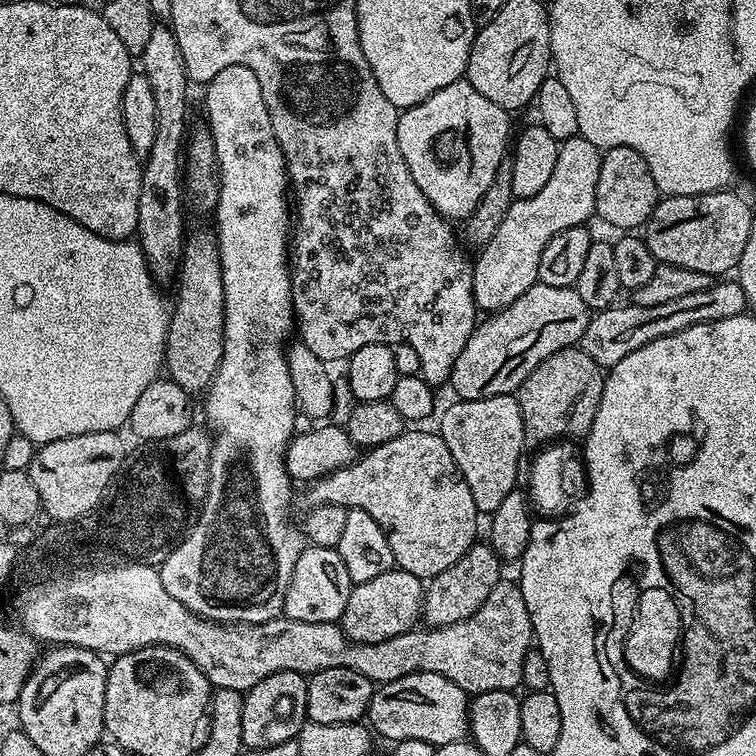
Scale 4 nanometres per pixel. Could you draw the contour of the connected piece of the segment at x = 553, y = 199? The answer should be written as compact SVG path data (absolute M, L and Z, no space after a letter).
M579 134L568 140L559 141L558 163L554 165L554 171L550 173L550 179L538 194L521 200L513 199L510 210L506 210L506 218L494 230L494 238L485 248L479 249L475 257L472 270L472 281L474 282L474 298L477 309L481 313L491 314L501 312L510 302L522 298L530 286L538 283L538 262L542 262L542 250L546 250L546 242L554 238L554 234L562 234L562 230L570 230L587 225L588 219L593 219L596 211L596 191L598 190L598 174L600 173L600 161L602 159L601 149L594 146L594 142L586 142L586 138Z

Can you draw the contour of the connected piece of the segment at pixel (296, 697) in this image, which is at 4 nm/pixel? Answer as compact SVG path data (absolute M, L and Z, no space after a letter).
M278 670L278 674L270 674L266 678L262 678L254 687L243 693L242 736L245 747L247 749L268 749L270 746L278 746L284 741L295 739L300 728L308 720L307 693L308 676L294 670Z

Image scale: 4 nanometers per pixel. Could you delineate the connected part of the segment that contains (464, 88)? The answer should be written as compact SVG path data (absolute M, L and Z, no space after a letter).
M466 78L442 86L430 98L400 112L398 150L402 150L418 190L441 216L452 222L463 221L480 203L509 151L508 120L509 113L478 94Z

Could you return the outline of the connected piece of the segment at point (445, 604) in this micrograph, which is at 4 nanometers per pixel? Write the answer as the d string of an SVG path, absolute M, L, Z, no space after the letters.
M477 542L472 545L450 570L442 570L442 574L433 576L427 581L424 590L424 607L422 609L422 620L425 625L433 628L445 628L454 622L462 622L470 618L490 598L490 590L494 590L496 584L501 583L500 567L502 561L500 556L487 542Z

